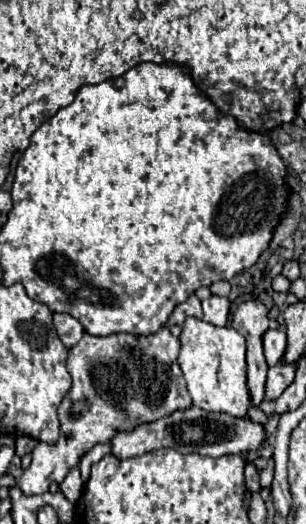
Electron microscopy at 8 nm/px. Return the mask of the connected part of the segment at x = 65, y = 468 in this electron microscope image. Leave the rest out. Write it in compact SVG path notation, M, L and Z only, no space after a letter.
M167 327L147 337L131 333L95 337L85 333L67 355L67 371L73 377L73 387L57 409L61 421L59 439L51 445L35 445L33 461L17 483L19 489L25 495L43 495L53 481L61 483L93 445L107 443L119 431L133 431L139 423L151 423L175 411L189 409L191 397L177 363L179 347L179 339Z

